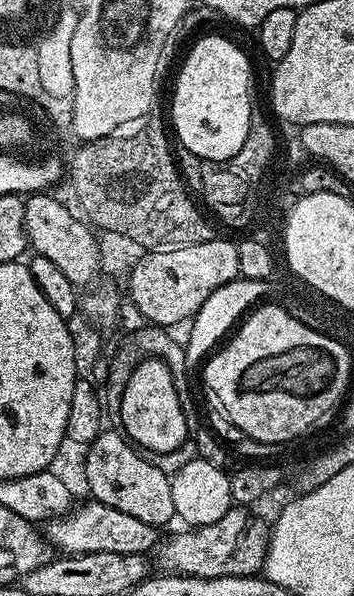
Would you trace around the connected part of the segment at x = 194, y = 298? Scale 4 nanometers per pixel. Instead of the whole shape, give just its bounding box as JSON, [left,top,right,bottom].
[126,239,240,327]

